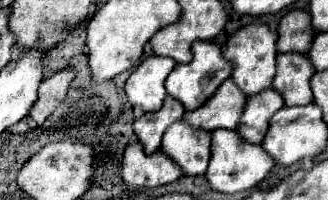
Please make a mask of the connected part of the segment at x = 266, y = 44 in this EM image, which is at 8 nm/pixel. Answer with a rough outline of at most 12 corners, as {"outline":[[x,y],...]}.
{"outline":[[266,24],[234,32],[222,56],[230,80],[254,96],[276,72],[276,32]]}

